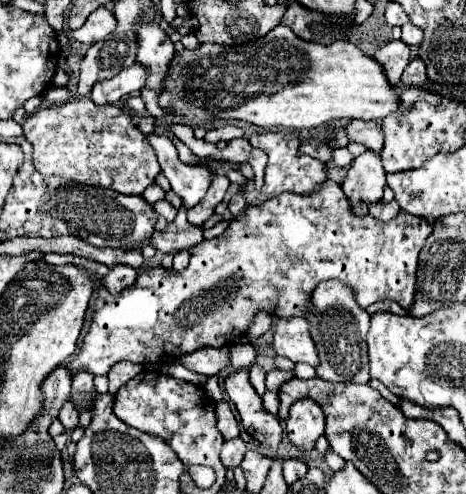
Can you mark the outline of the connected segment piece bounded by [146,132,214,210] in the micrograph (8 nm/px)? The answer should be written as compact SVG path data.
M154 132L154 134L146 134L146 140L154 148L164 176L170 180L172 190L182 198L186 210L194 208L204 198L204 194L210 186L210 176L214 172L206 166L182 164L176 148L168 136Z

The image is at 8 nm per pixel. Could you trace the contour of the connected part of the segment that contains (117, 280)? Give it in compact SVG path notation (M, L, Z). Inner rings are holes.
M116 264L110 268L110 272L102 278L102 284L108 288L110 294L118 294L136 280L136 270L126 266L126 264Z

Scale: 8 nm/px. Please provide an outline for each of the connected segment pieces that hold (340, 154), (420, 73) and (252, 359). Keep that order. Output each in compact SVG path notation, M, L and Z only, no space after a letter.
M336 148L334 150L334 156L332 156L332 164L334 166L350 166L352 160L354 158L352 158L352 154L346 148Z
M416 56L406 66L406 70L402 74L402 84L406 84L406 86L422 86L426 80L428 80L428 76L426 76L426 64L420 60L420 56Z
M236 344L230 346L230 368L232 370L248 370L256 364L256 348L252 344Z

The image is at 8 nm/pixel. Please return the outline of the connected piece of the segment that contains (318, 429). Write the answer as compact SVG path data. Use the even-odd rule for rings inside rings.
M300 398L292 404L288 420L286 420L286 430L290 440L304 448L310 450L318 436L324 434L324 412L320 408L318 402L314 402L312 398Z

